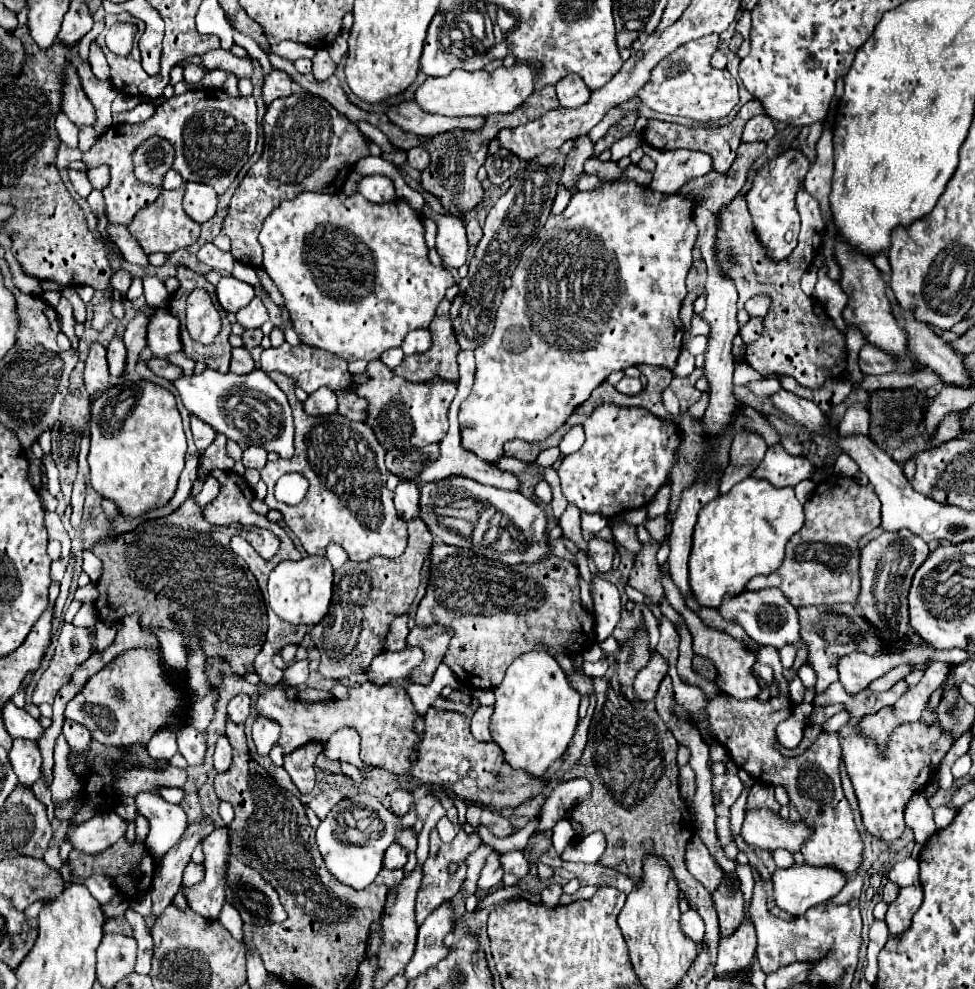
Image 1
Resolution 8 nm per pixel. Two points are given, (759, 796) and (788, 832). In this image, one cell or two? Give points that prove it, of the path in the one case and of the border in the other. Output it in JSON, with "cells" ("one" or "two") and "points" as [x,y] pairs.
{"cells":"two","points":[[747,811],[766,808],[770,809],[770,811],[773,811],[774,813],[779,813]]}

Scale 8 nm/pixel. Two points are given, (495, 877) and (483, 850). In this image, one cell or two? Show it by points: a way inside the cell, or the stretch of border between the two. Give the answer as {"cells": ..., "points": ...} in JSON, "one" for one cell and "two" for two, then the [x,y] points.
{"cells":"two","points":[[476,889],[476,883],[478,877],[480,876],[481,870],[485,865],[486,857],[488,857],[488,855],[491,852],[495,852]]}

